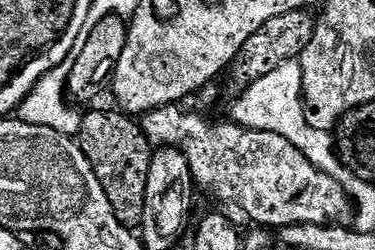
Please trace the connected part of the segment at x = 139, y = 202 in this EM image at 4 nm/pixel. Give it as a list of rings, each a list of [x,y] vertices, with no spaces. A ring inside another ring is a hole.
[[[122,112],[83,113],[83,122],[77,134],[79,149],[89,159],[117,219],[132,231],[138,230],[145,215],[145,187],[149,179],[152,154],[138,124]]]

